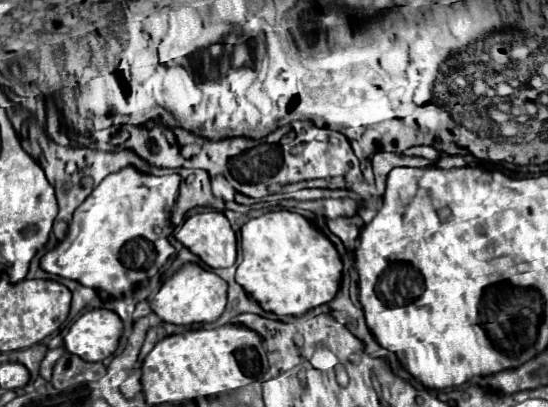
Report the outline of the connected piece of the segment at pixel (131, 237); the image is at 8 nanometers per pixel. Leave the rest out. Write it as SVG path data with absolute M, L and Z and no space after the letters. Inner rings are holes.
M124 167L122 171L116 171L108 177L104 177L104 181L86 197L86 201L74 211L74 217L70 219L70 227L68 233L64 237L64 241L60 241L52 251L48 251L42 259L40 259L40 267L52 275L64 277L64 279L74 279L78 283L82 283L84 287L92 287L92 289L102 289L114 297L124 295L126 291L132 291L138 283L150 279L154 273L158 273L158 241L160 241L160 233L170 229L172 233L172 225L170 225L170 213L174 209L176 203L176 195L178 195L178 187L180 187L180 175L172 173L172 175L146 175L136 171L136 167Z

